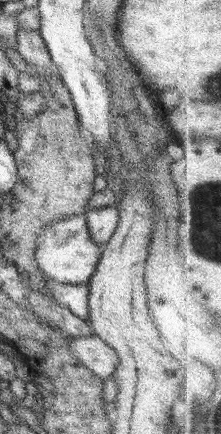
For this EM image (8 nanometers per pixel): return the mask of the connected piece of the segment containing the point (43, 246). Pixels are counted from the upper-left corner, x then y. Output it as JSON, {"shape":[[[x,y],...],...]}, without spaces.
{"shape":[[[84,215],[63,218],[49,226],[45,226],[45,232],[37,238],[37,250],[35,261],[43,275],[50,280],[68,285],[86,284],[97,268],[97,262],[101,258],[102,246],[97,245],[91,239],[91,233]]]}

